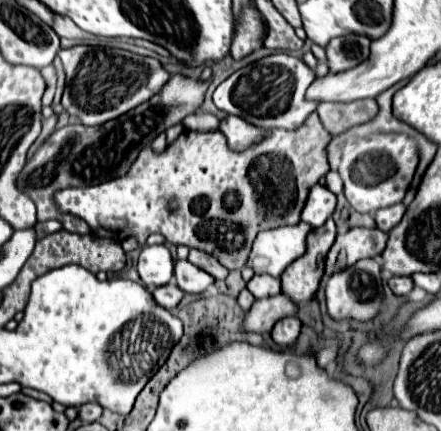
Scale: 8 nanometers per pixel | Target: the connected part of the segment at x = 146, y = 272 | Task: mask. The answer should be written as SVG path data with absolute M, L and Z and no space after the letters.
M145 245L137 263L145 287L167 285L173 277L173 259L165 245Z

